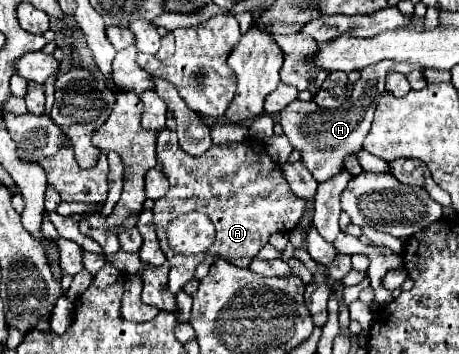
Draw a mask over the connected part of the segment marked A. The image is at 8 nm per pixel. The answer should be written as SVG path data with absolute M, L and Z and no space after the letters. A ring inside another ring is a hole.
M163 129L159 133L157 159L163 165L163 173L167 175L171 189L167 191L167 195L155 201L153 215L155 215L155 230L159 244L171 265L169 271L171 293L181 291L183 285L193 279L195 267L203 259L255 257L259 249L269 241L269 235L277 231L289 233L291 229L297 227L301 215L305 213L307 201L293 195L289 183L283 177L281 167L269 157L263 145L251 145L251 143L259 143L259 141L249 141L249 145L247 141L213 145L209 153L203 153L201 157L193 157L179 147L175 131ZM203 213L211 213L211 221L215 223L215 227L209 221L209 217ZM215 229L217 229L217 237L215 237Z

